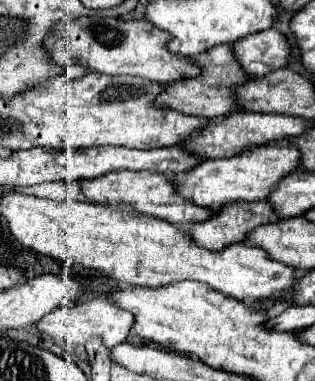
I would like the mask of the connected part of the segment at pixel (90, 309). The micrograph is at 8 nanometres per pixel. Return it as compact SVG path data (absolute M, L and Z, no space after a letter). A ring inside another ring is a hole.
M97 297L97 299L91 299L91 301L57 307L55 311L51 311L49 315L45 315L39 321L39 331L47 333L53 339L65 341L67 345L85 345L89 337L97 335L97 337L103 339L103 345L107 349L111 349L119 343L125 343L131 327L133 327L133 315L129 311L117 307L115 303L109 303L107 297Z

